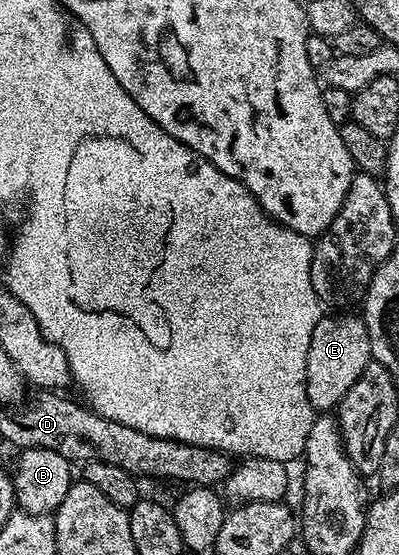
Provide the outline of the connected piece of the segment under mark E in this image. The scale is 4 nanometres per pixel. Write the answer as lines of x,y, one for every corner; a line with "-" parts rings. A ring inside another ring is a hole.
322,315
312,332
305,373
307,398
313,410
329,412
336,409
369,361
372,361
370,334
362,317

